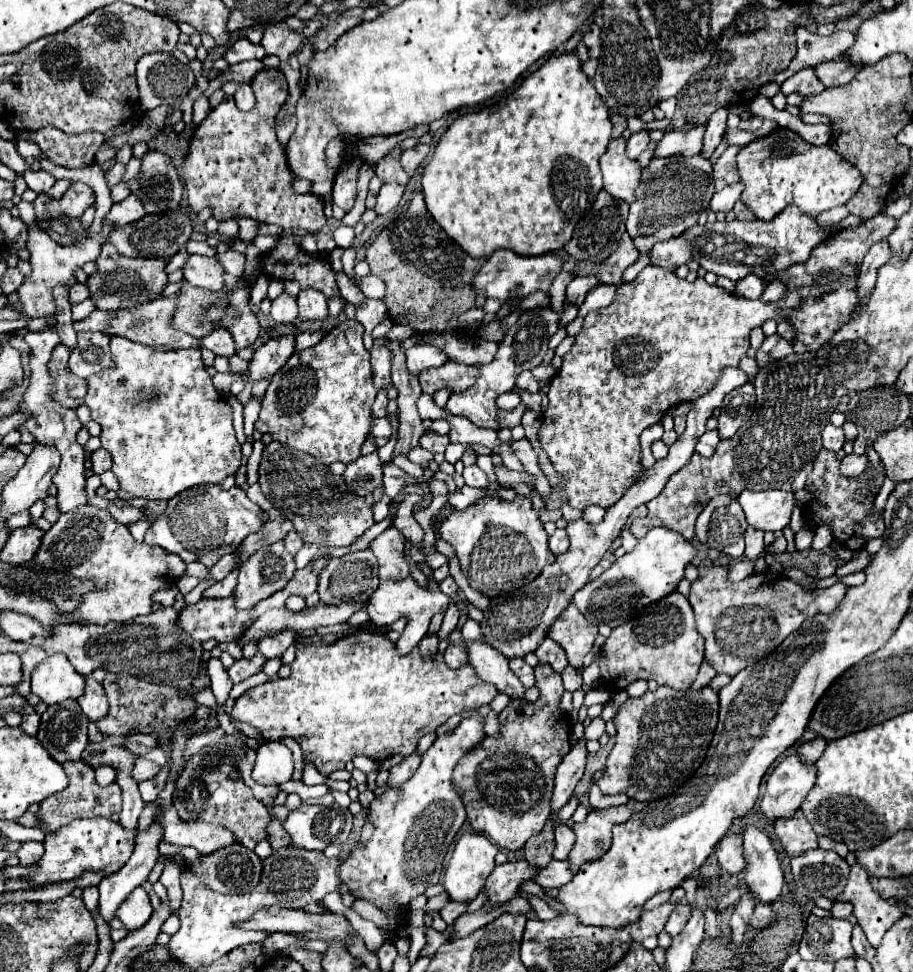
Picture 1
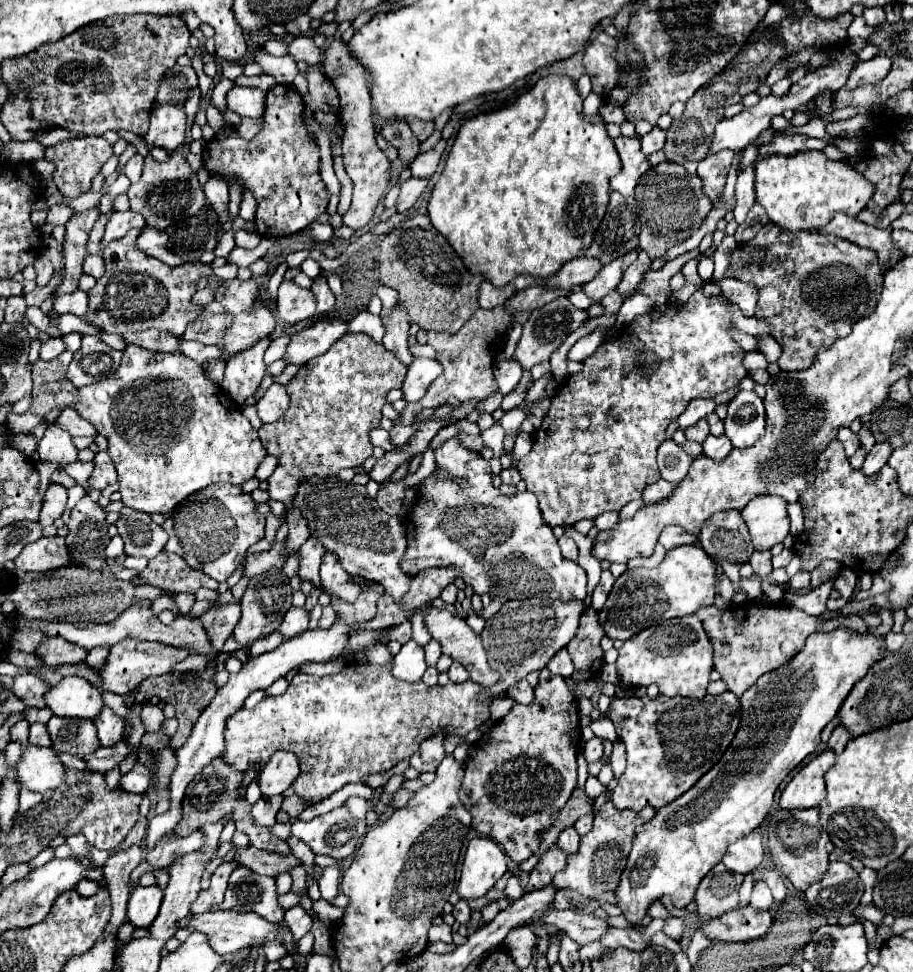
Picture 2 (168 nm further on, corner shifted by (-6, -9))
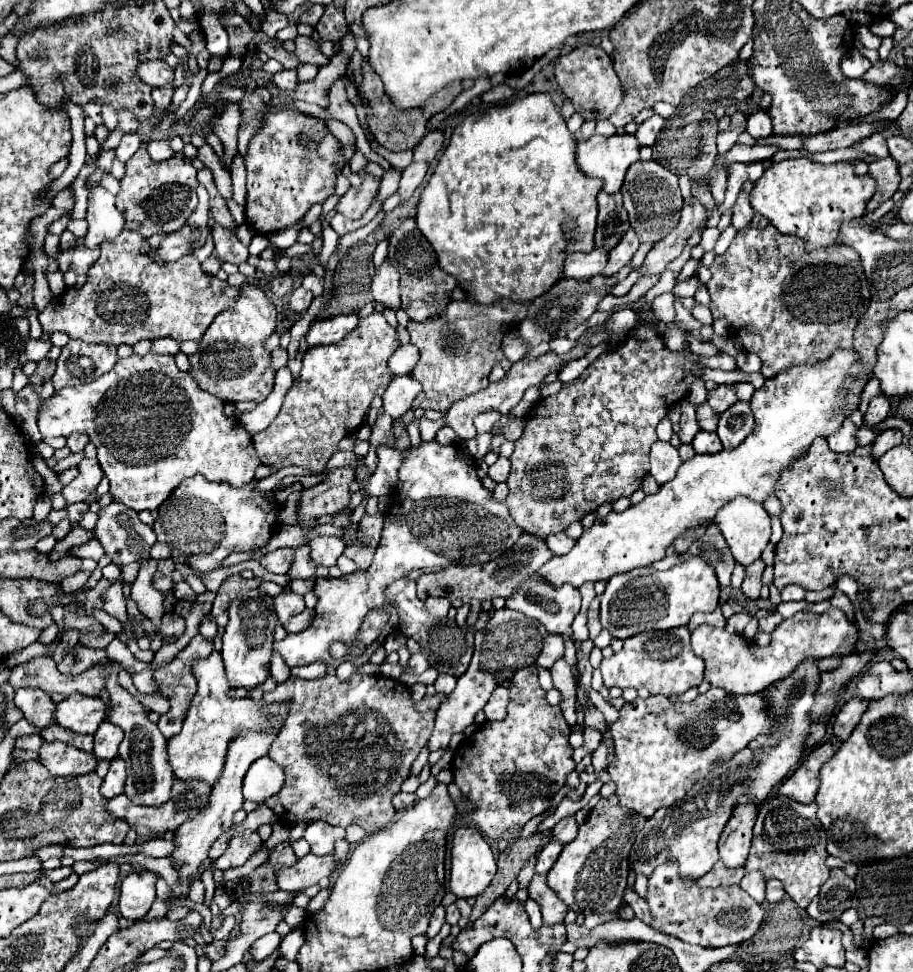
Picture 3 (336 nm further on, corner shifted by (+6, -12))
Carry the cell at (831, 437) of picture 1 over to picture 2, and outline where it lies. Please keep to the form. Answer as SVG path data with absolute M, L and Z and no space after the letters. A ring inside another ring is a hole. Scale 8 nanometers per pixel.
M841 428L837 438L841 440L841 444L843 444L843 448L845 448L847 458L851 458L851 456L855 454L855 450L861 446L861 444L859 444L859 436L857 436L855 432L851 432L849 428Z

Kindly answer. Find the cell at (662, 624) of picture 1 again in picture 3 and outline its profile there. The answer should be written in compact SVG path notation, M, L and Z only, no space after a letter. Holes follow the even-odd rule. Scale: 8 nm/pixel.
M675 627L667 631L645 631L623 641L623 649L601 661L605 687L635 687L649 689L653 695L683 695L687 689L703 681L703 659L691 651L689 629Z

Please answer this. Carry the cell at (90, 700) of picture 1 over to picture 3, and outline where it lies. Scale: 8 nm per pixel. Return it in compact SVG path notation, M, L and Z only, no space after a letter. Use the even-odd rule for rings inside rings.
M105 719L99 725L99 729L95 731L95 749L93 749L95 757L97 759L107 759L107 761L115 759L121 739L123 739L121 727L115 727L111 721Z

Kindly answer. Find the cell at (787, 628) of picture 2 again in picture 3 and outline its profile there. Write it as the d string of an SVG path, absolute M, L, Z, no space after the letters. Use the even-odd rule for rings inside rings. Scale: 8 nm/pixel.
M829 607L825 613L797 613L785 619L771 633L771 643L755 647L741 633L729 633L727 629L701 625L691 633L691 647L695 655L705 661L705 679L711 687L721 687L735 695L755 695L769 689L779 679L785 679L803 659L823 659L833 655L839 647L857 643L857 627L847 619L844 612Z

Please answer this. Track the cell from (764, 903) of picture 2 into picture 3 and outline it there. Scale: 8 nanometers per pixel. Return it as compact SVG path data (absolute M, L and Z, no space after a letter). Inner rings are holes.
M753 871L741 879L741 889L745 889L757 903L765 901L765 879L759 871Z

